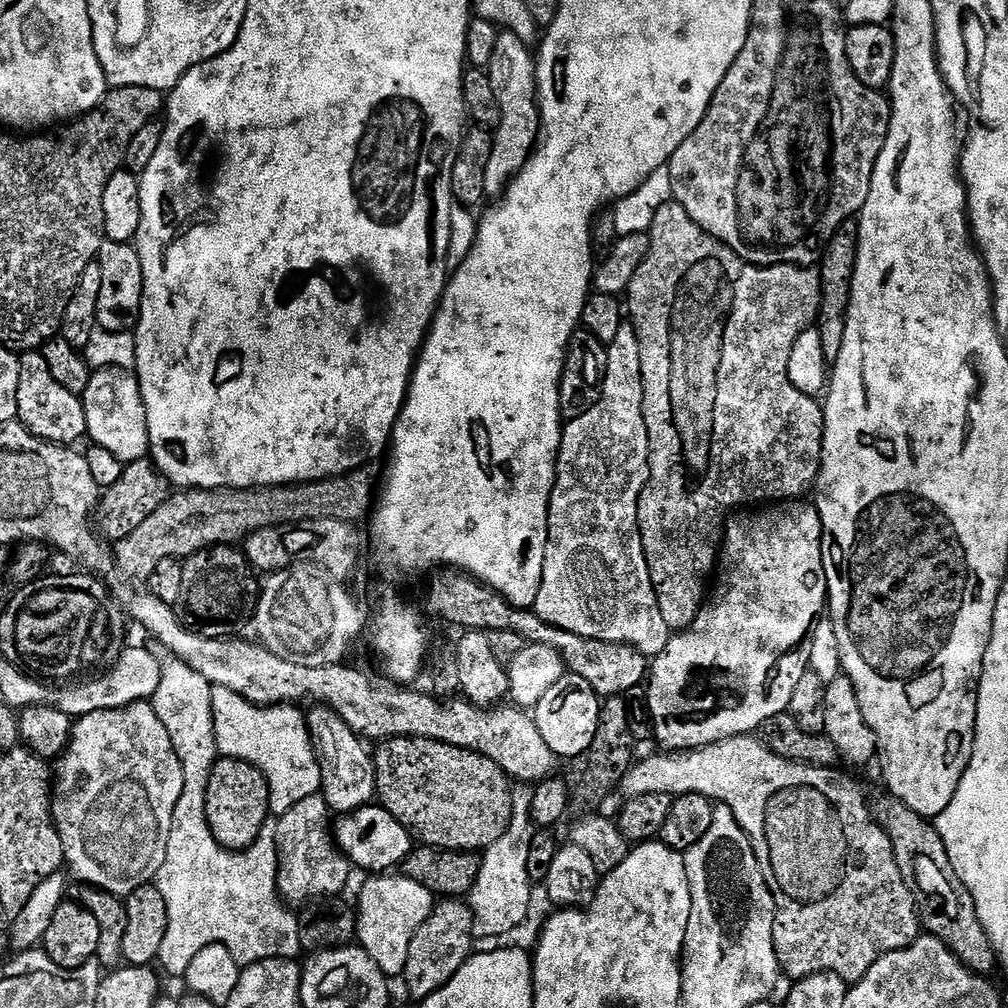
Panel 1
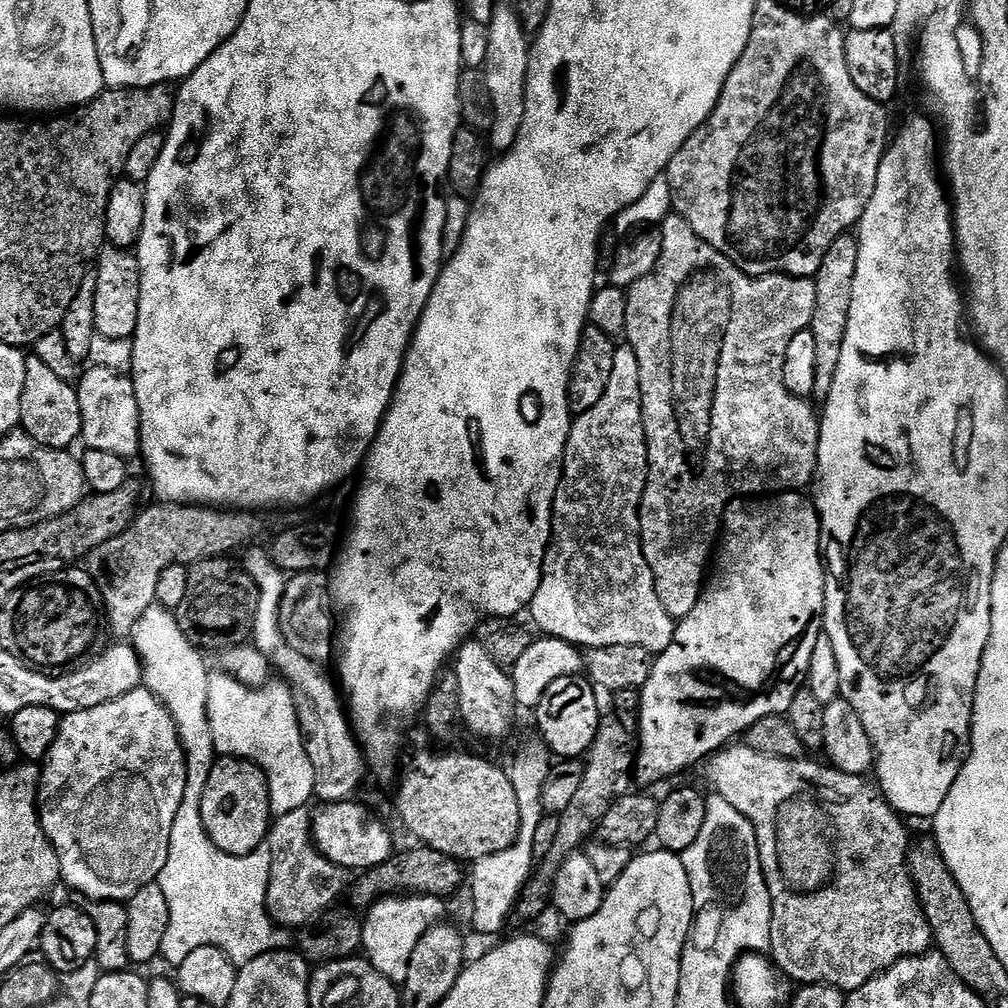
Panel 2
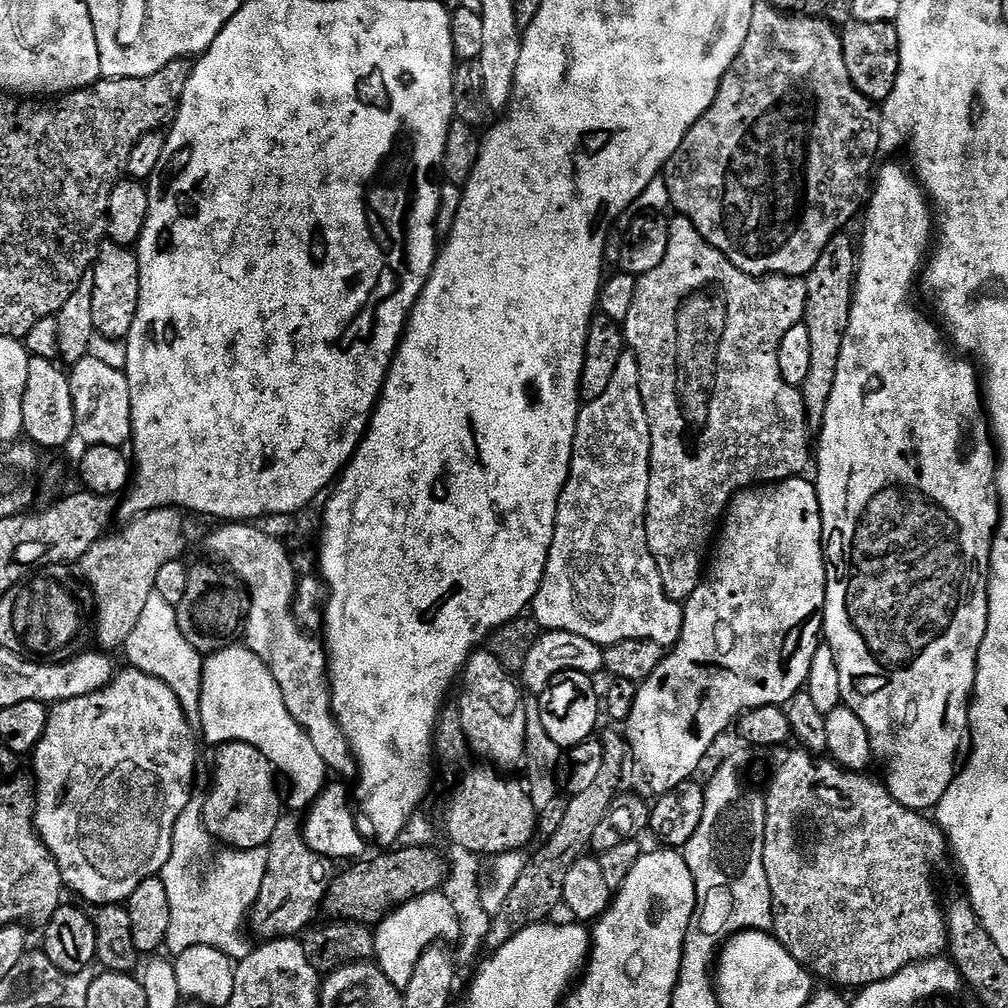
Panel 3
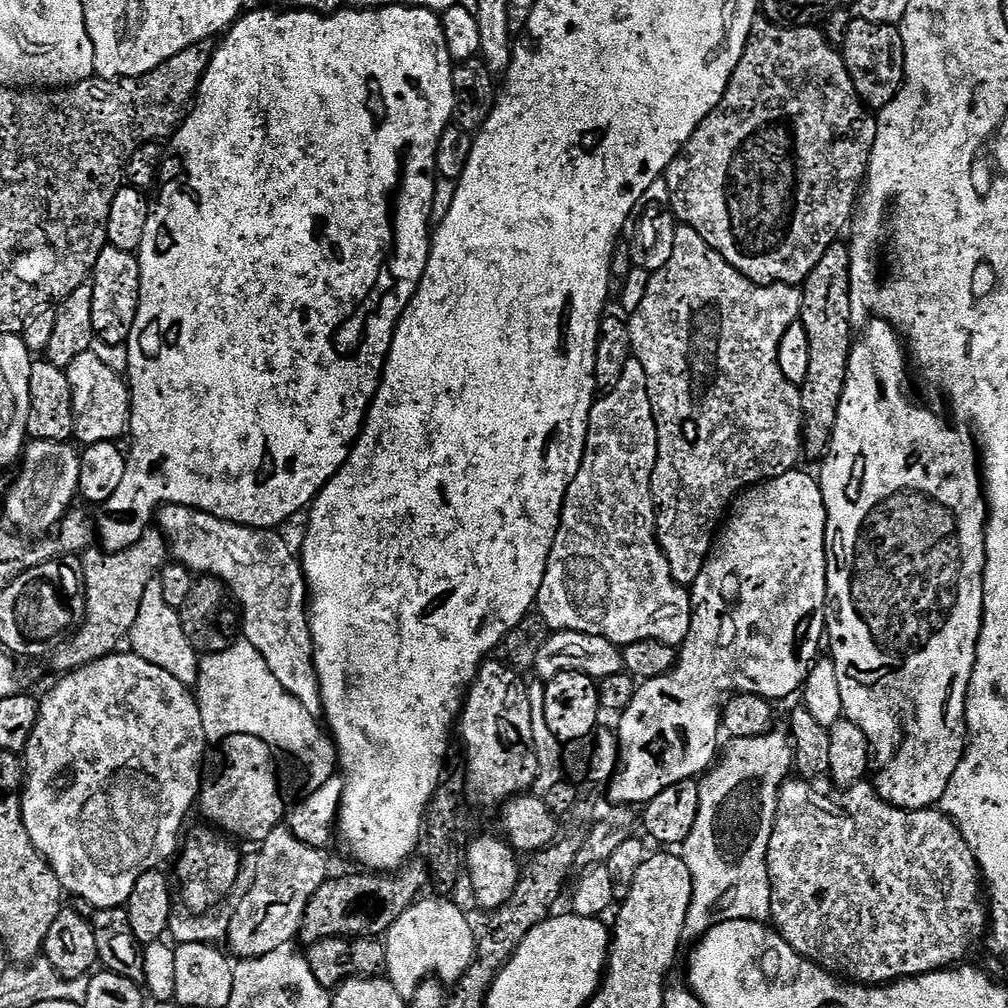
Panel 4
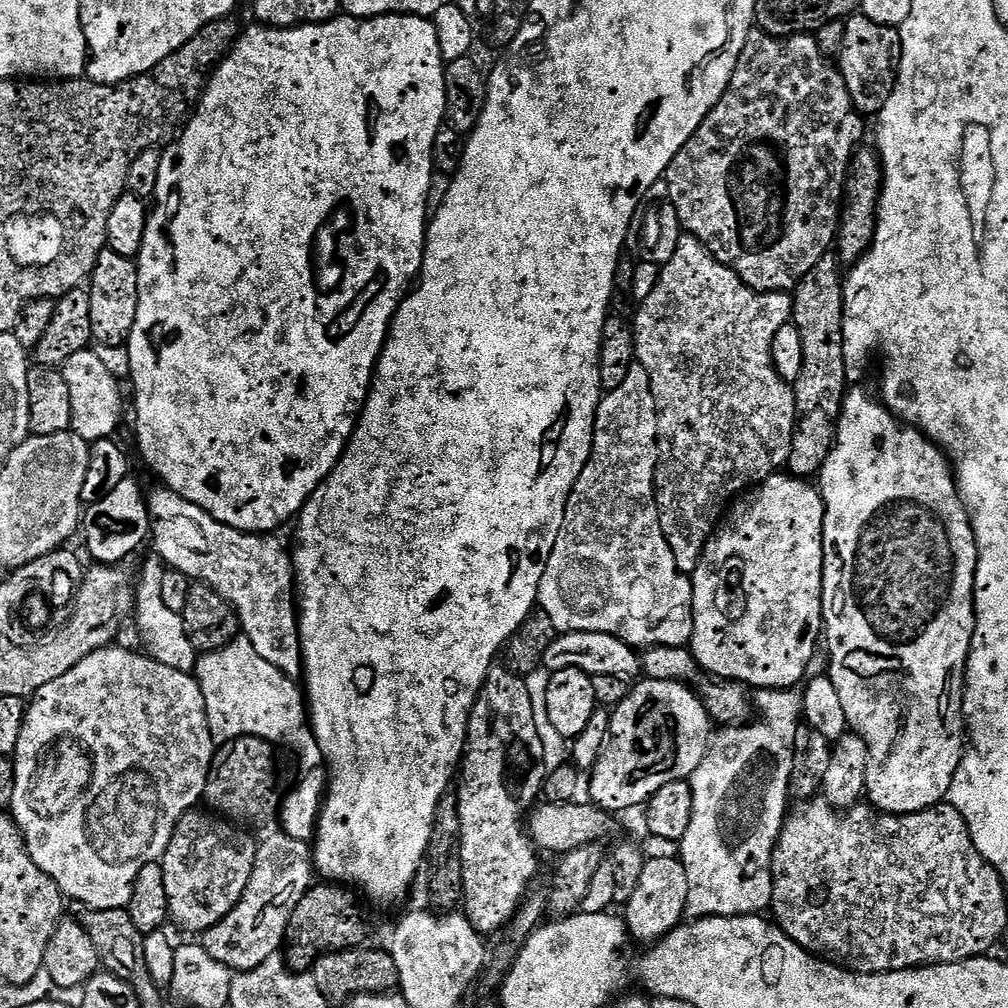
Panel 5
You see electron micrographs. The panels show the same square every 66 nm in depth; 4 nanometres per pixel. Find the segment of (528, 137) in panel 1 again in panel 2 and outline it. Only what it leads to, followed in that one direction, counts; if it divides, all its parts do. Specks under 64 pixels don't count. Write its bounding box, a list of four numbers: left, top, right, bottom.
[482,7,530,150]

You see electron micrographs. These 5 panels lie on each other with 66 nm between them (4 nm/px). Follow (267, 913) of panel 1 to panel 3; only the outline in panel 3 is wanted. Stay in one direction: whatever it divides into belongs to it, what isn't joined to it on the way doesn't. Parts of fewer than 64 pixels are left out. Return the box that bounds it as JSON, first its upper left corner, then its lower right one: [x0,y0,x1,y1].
[122,592,268,962]

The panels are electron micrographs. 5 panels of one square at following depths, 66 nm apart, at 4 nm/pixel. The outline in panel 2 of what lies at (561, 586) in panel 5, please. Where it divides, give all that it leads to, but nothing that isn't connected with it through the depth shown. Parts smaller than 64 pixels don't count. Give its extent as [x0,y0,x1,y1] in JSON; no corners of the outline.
[530,346,677,654]

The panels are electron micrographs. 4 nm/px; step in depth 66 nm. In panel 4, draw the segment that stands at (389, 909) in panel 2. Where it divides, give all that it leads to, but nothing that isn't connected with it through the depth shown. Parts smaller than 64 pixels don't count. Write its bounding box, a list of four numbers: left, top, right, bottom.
[382,898,478,1001]

